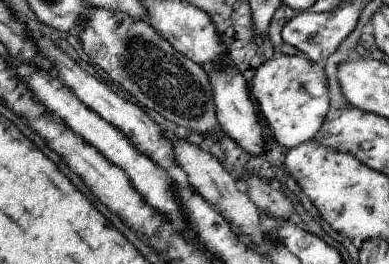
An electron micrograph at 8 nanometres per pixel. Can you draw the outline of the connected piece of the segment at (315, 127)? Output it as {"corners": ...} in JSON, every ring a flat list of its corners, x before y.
{"corners":[[299,53,274,56,268,59,258,67,251,83,252,95,256,98,260,113,263,115,264,125,268,125,272,131,272,137,280,146,288,150,314,139,324,124,327,112,333,106,332,100,328,97,330,83,329,78,325,75,325,69,318,63,304,59]]}

